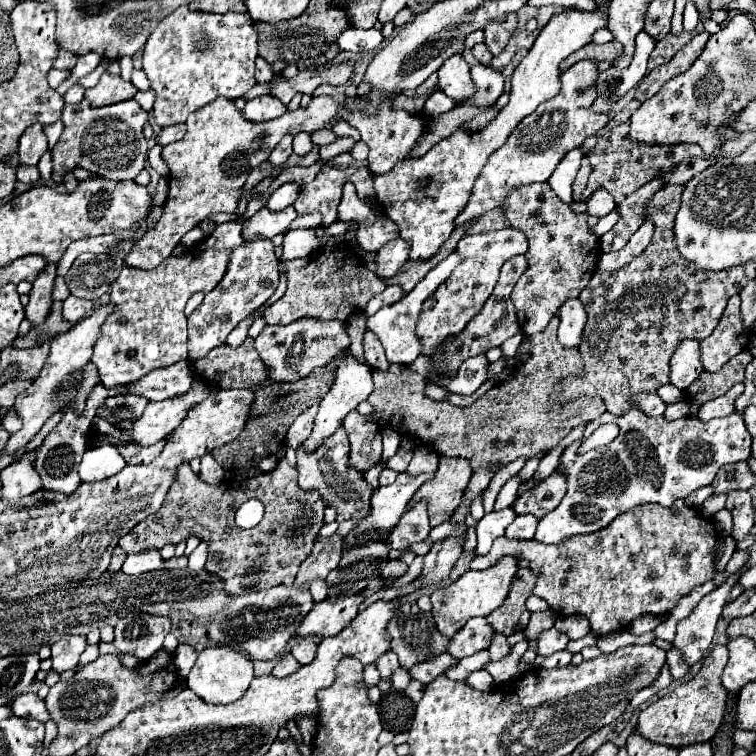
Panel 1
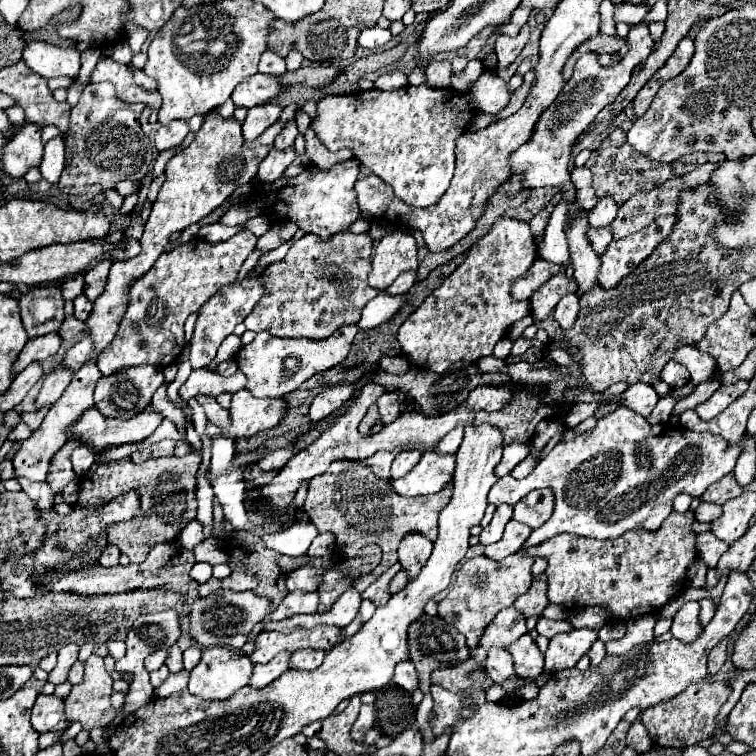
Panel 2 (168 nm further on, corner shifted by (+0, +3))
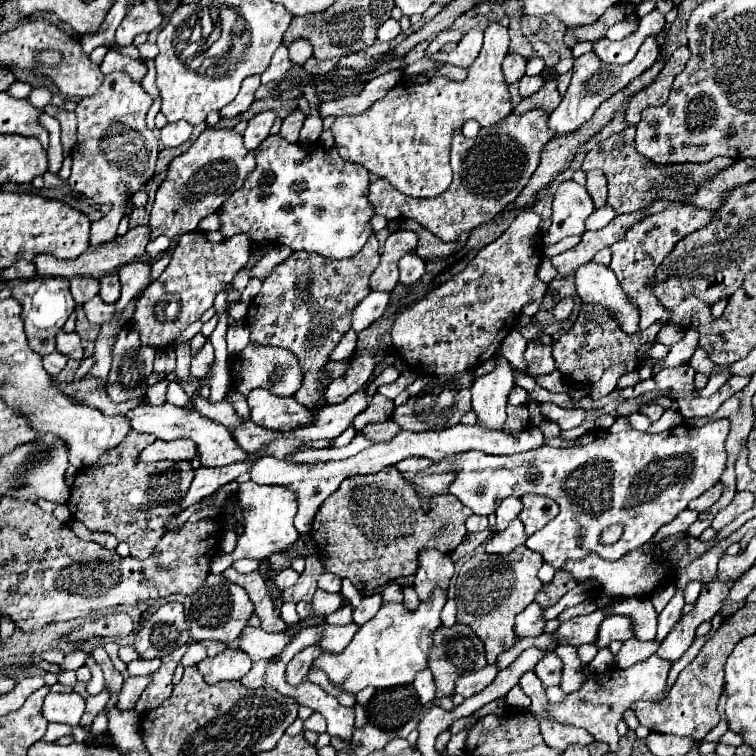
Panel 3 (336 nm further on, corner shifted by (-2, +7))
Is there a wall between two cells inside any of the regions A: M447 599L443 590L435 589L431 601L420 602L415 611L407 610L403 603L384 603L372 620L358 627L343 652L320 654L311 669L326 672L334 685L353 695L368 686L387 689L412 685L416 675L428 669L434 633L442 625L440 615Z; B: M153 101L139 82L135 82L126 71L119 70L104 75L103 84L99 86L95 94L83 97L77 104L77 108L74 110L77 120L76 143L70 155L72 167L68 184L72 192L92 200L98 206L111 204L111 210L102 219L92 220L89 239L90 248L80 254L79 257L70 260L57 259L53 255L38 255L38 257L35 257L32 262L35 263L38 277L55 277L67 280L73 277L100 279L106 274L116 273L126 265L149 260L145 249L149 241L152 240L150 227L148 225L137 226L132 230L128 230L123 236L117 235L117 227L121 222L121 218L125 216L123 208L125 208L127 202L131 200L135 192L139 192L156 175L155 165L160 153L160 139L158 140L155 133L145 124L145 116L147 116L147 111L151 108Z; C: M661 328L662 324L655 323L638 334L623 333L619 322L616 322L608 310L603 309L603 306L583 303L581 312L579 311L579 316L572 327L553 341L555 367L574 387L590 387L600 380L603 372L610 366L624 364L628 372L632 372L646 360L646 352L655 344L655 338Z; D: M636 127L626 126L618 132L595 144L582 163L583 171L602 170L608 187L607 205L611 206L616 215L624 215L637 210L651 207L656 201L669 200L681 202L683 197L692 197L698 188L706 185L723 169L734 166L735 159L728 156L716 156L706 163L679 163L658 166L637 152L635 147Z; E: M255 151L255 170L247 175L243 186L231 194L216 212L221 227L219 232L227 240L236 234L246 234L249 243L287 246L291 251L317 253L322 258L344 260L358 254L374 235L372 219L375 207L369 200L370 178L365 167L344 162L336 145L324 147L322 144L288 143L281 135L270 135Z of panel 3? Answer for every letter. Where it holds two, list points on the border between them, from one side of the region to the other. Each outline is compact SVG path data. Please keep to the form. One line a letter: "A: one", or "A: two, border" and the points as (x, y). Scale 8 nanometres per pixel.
A: one
B: two, border (117, 236), (109, 243), (90, 248)
C: one
D: one
E: one

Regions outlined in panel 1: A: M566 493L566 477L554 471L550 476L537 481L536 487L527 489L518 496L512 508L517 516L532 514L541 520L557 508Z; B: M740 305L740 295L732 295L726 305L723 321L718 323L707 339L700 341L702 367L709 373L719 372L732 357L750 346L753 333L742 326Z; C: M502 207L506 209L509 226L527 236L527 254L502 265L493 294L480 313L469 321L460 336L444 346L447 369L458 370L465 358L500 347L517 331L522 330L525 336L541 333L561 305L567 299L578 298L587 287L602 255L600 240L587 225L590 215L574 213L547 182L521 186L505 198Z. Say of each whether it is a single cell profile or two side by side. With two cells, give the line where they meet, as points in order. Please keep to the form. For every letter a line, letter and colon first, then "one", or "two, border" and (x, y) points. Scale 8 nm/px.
A: one
B: one
C: two, border (525, 256), (526, 268), (515, 282), (510, 295), (520, 329)

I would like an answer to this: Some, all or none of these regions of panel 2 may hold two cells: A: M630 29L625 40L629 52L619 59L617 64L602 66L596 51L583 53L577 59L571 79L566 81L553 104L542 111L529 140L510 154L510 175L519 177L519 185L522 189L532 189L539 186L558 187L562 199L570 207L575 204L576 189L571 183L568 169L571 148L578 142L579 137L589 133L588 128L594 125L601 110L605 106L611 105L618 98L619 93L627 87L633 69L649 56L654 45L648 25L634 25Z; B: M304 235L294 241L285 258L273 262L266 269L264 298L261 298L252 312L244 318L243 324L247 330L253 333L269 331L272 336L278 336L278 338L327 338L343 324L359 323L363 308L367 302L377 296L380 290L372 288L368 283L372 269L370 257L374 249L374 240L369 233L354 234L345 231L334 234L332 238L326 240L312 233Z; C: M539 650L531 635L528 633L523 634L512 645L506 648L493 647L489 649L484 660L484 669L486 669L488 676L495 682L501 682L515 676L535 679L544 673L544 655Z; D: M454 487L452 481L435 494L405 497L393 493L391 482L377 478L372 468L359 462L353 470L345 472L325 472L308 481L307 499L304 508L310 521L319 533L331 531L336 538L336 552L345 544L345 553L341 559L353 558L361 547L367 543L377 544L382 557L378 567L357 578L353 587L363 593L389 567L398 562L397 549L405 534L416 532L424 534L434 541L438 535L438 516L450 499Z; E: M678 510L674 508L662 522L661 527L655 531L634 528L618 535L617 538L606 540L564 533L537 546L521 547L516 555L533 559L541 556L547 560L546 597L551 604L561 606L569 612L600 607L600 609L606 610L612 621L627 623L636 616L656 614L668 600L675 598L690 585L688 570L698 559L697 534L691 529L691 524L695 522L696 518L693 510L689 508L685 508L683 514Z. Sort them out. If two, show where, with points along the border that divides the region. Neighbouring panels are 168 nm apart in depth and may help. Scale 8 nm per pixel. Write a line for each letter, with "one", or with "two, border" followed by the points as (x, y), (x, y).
A: one
B: one
C: two, border (505, 649), (512, 658), (512, 667), (516, 675)
D: one
E: one

